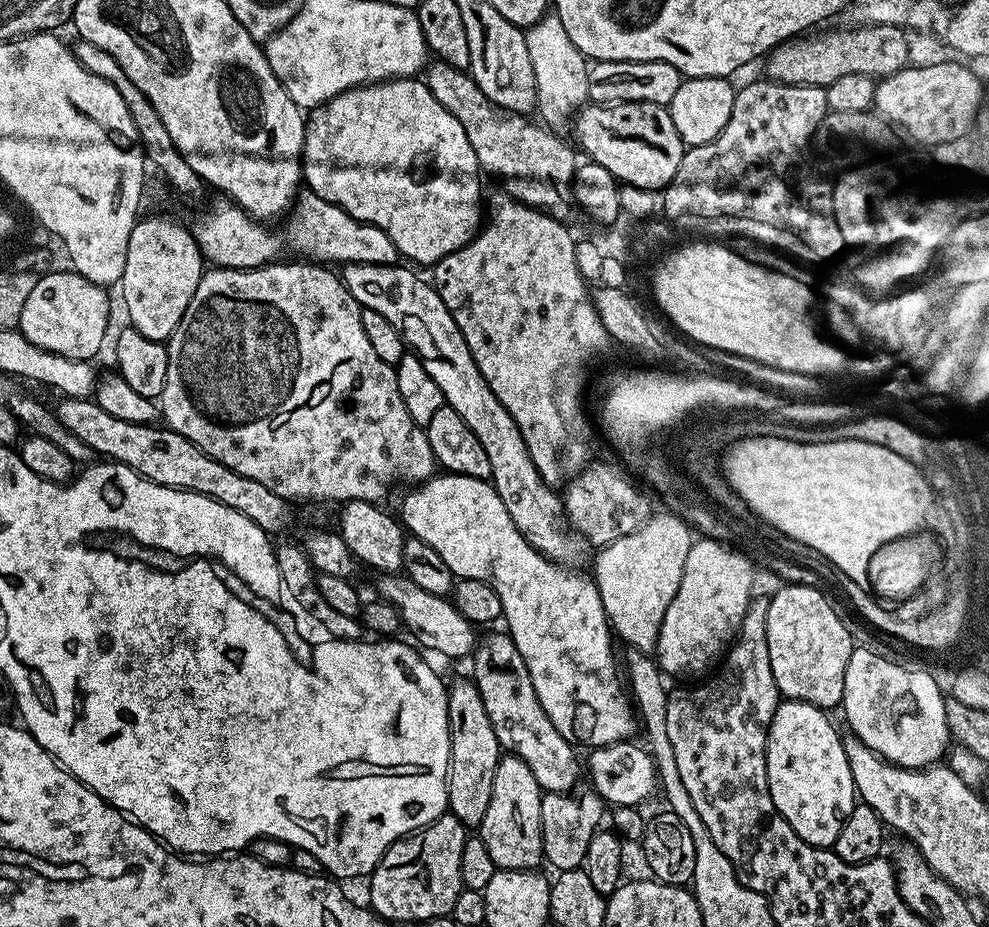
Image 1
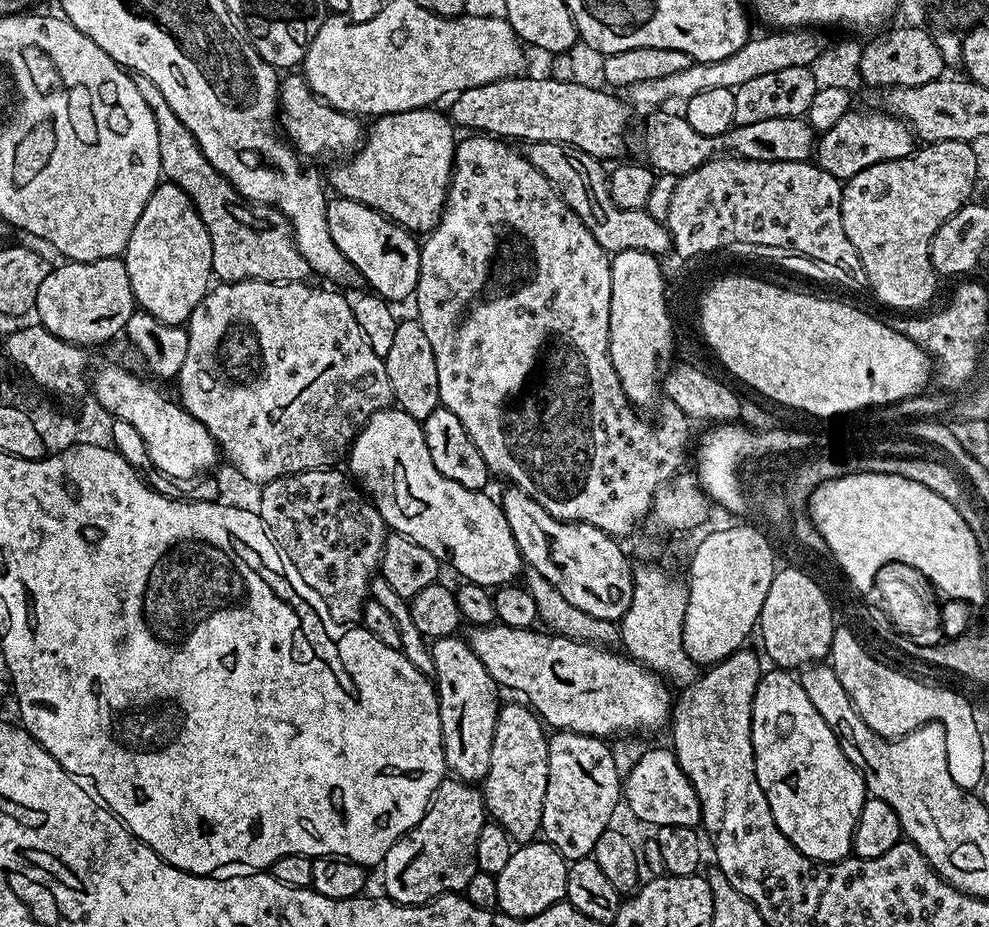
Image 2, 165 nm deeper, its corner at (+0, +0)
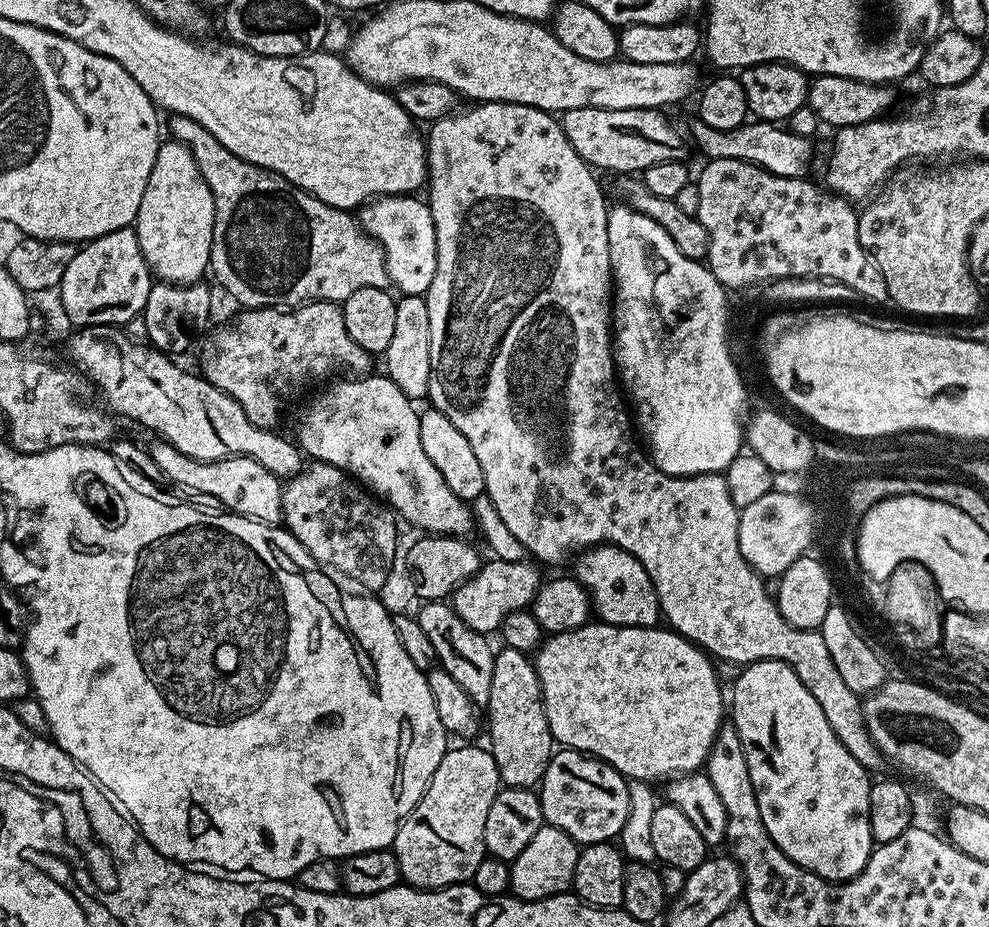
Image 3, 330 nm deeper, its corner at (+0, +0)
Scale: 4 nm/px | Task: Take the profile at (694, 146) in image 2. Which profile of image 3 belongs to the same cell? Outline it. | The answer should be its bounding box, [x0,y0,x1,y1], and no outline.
[562,108,689,174]

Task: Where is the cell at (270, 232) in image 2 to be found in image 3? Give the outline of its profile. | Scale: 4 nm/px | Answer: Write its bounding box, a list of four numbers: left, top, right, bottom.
[167,115,389,310]

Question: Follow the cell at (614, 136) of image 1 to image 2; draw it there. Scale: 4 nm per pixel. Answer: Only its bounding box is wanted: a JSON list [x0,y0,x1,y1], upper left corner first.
[450,74,629,162]

